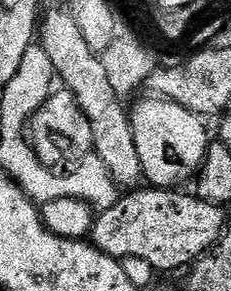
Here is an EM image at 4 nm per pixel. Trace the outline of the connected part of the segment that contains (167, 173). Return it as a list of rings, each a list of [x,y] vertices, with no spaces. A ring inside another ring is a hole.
[[[145,97],[132,107],[132,122],[136,137],[136,150],[140,152],[140,165],[147,184],[167,189],[177,188],[185,179],[193,180],[206,156],[208,138],[201,118],[188,109],[176,105],[171,99]]]

